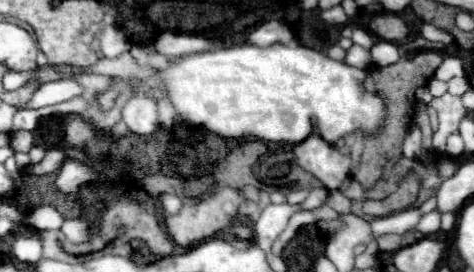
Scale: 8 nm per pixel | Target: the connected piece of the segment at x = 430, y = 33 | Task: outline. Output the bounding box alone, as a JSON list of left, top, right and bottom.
[421,23,453,45]

